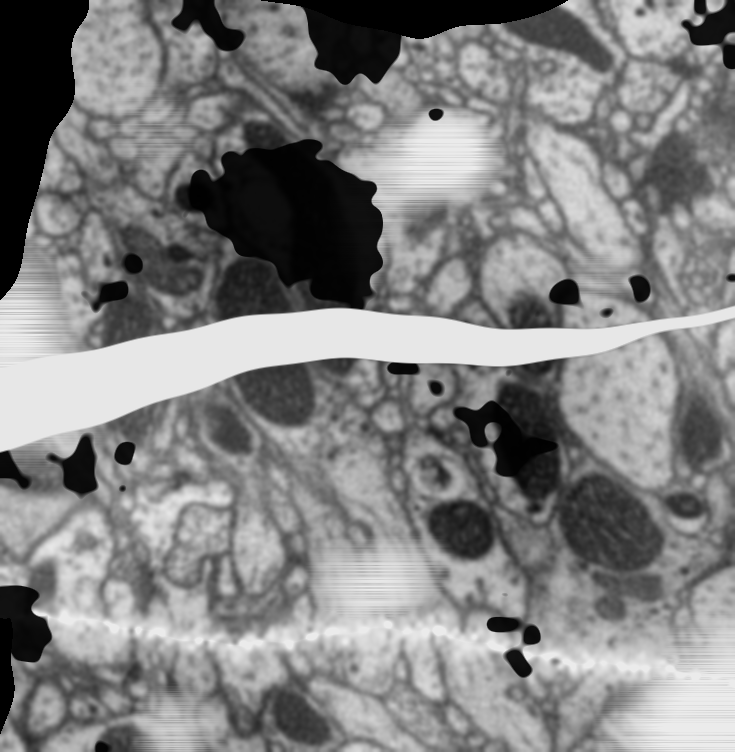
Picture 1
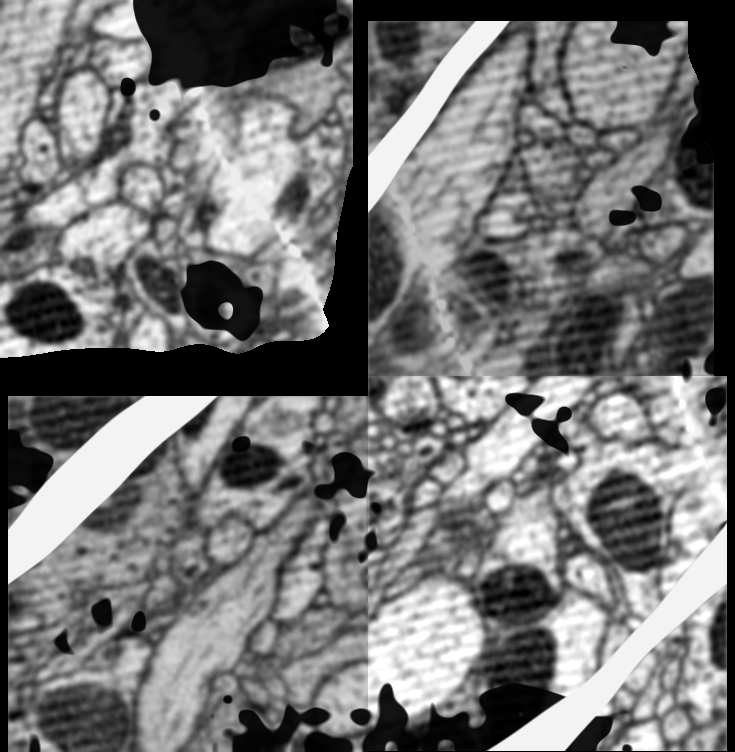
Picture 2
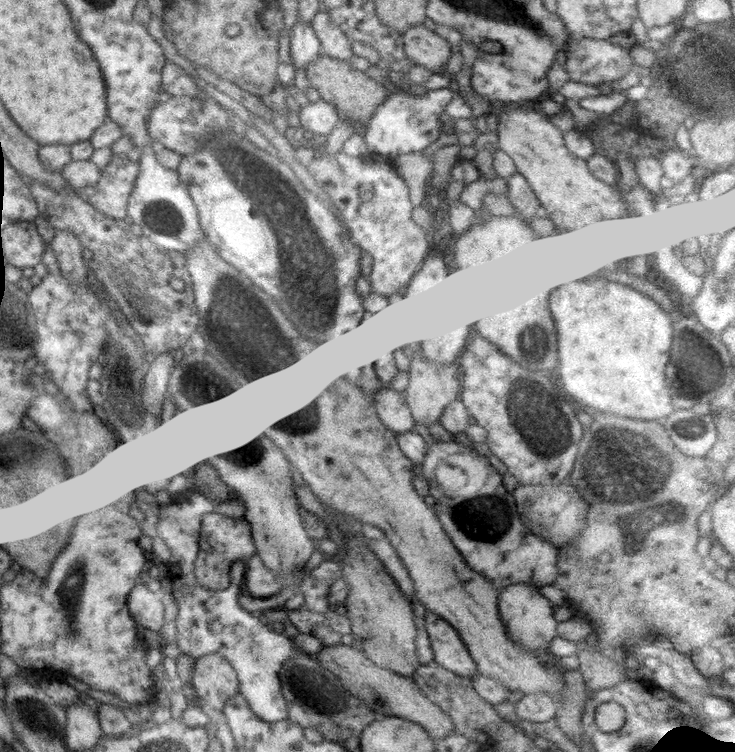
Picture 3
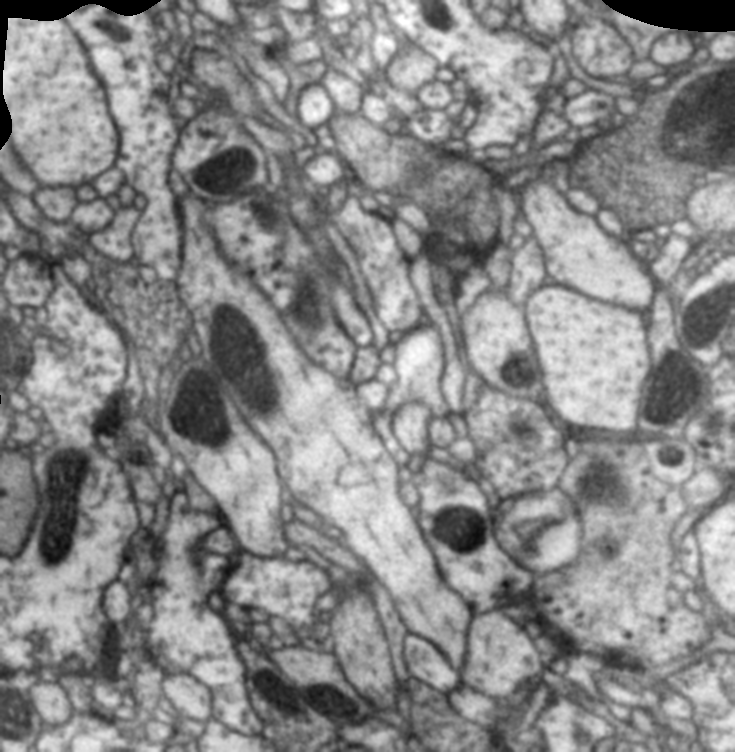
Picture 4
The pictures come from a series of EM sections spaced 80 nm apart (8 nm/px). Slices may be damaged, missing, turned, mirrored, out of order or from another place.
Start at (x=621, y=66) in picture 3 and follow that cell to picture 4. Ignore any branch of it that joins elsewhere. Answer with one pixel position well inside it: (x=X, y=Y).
(x=584, y=110)

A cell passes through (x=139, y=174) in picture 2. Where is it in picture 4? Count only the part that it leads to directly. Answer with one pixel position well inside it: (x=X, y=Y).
(x=190, y=699)

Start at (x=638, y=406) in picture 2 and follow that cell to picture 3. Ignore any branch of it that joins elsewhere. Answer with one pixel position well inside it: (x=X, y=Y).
(x=403, y=125)

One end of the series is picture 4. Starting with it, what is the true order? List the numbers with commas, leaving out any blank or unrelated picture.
4, 3, 1, 2

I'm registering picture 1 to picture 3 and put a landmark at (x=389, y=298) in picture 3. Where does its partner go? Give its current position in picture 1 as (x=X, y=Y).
(x=402, y=295)

